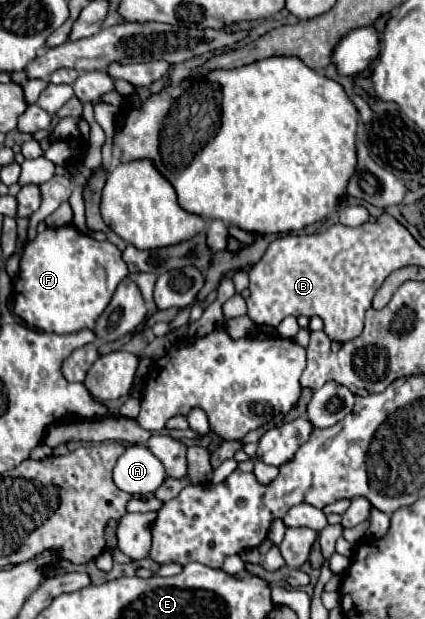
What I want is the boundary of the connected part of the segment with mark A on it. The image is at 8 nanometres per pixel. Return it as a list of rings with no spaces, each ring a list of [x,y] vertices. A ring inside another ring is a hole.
[[[133,444],[117,460],[113,470],[115,486],[129,494],[155,492],[165,480],[165,468],[147,446]]]

